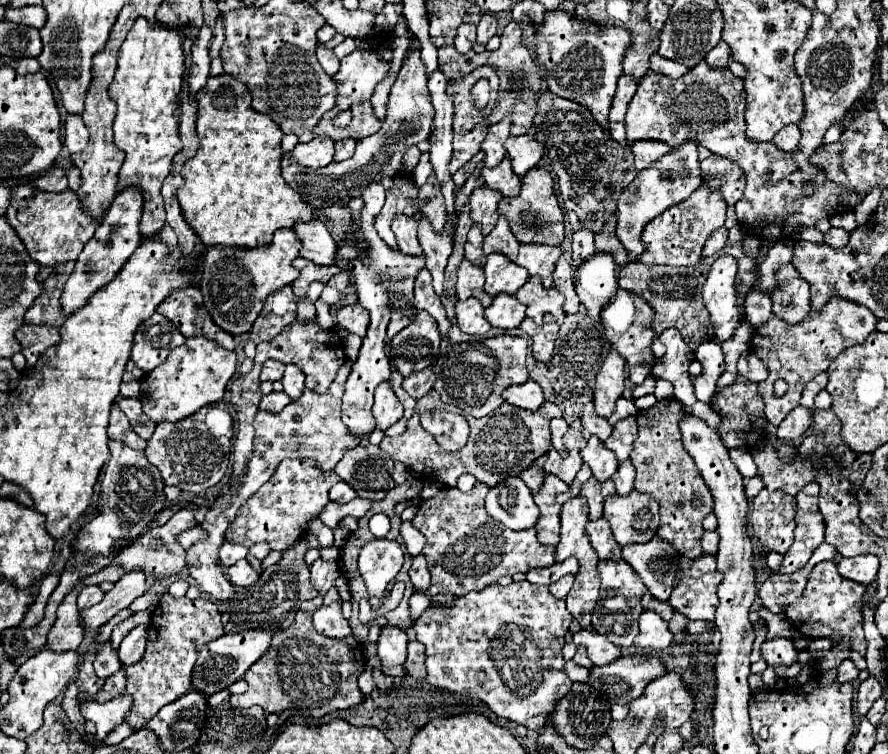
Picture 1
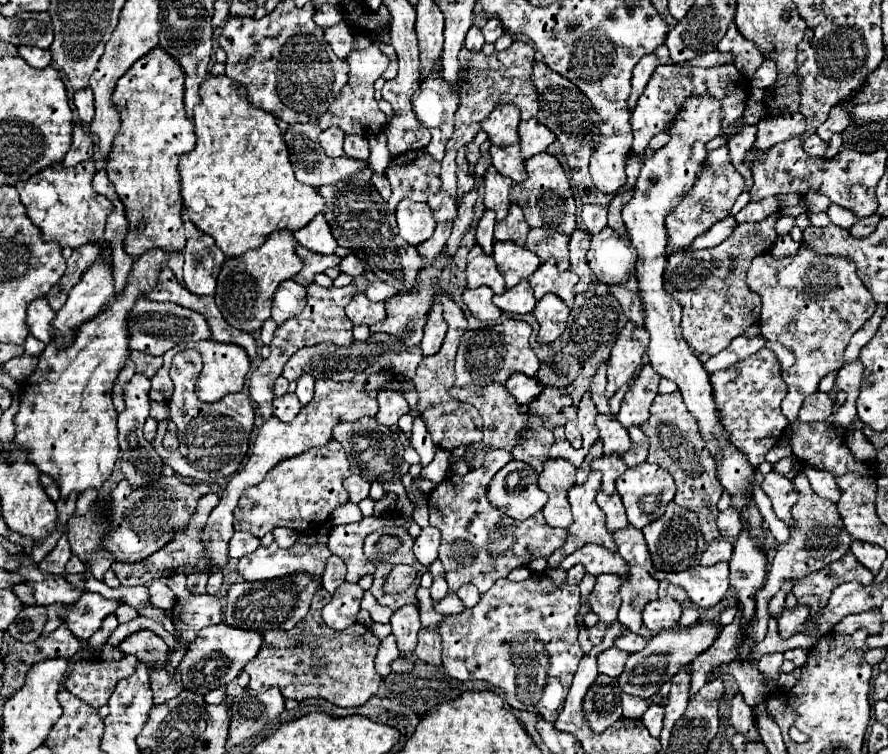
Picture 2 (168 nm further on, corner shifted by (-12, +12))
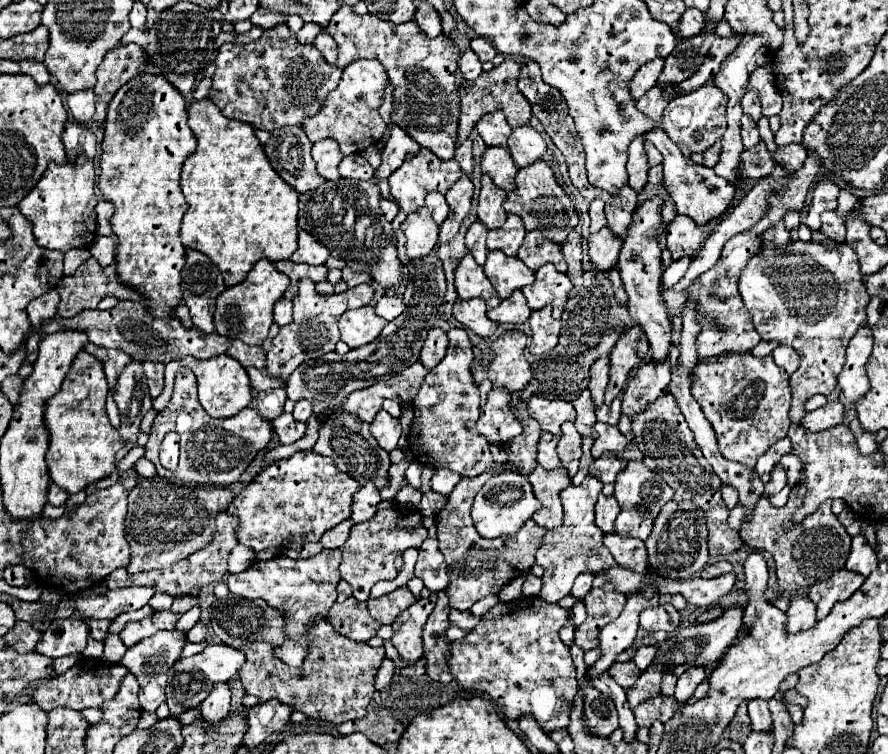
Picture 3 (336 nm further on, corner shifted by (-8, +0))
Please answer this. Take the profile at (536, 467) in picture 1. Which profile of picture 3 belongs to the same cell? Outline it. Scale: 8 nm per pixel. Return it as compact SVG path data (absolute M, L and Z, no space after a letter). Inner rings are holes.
M512 392L512 410L516 412L516 418L522 422L524 430L520 436L512 438L510 442L504 444L504 452L508 454L508 462L512 466L518 468L520 474L524 476L530 476L532 470L538 466L536 462L536 446L538 446L538 440L540 440L540 426L534 418L530 418L530 414L526 412L526 404L520 404L520 398L518 398L520 392Z

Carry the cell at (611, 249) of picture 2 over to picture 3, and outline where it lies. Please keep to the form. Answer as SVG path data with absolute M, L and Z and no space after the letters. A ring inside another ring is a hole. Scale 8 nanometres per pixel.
M602 228L588 238L588 256L590 262L600 272L610 272L618 264L618 254L622 248L622 238L614 238L608 228Z

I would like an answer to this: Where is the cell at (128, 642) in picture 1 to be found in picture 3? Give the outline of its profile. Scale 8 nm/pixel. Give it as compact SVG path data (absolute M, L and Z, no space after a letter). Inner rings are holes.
M170 630L170 632L156 632L150 638L140 640L138 644L130 646L120 660L120 664L128 666L128 670L138 678L140 682L140 706L146 712L156 712L156 708L164 702L164 688L166 688L166 674L174 666L174 662L180 658L180 650L186 642L184 632Z

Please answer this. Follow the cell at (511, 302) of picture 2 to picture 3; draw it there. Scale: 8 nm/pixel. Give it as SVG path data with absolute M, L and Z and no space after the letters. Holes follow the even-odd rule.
M516 290L510 298L502 300L498 308L488 310L488 318L494 322L510 322L510 324L522 324L530 318L532 310L526 304L526 298L522 290Z

